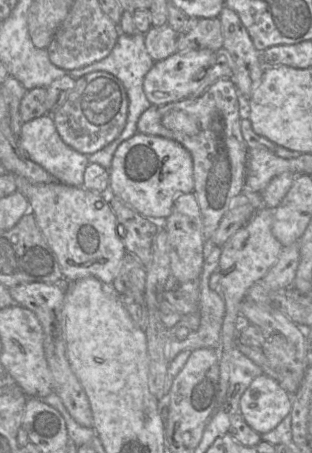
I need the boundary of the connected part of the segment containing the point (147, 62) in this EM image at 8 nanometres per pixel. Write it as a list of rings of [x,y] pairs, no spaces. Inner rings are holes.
[[[121,33],[117,39],[117,42],[110,52],[110,54],[105,57],[104,59],[92,63],[90,65],[87,65],[85,67],[79,68],[79,69],[73,69],[74,72],[70,76],[74,79],[79,79],[80,77],[93,73],[93,72],[108,72],[112,74],[113,76],[117,77],[124,85],[128,99],[129,99],[129,107],[128,107],[128,118],[127,123],[120,134],[118,138],[116,138],[113,142],[111,142],[109,145],[104,147],[103,149],[90,154],[86,155],[89,162],[92,164],[98,164],[102,166],[105,169],[109,169],[112,163],[112,159],[114,156],[114,153],[118,146],[125,140],[131,138],[134,136],[137,132],[137,122],[142,113],[147,110],[151,105],[151,103],[146,98],[146,95],[144,93],[143,89],[143,82],[146,74],[149,72],[149,70],[154,65],[155,61],[151,58],[149,53],[147,52],[146,46],[145,46],[145,34],[144,33],[135,33],[133,35],[127,35]]]

